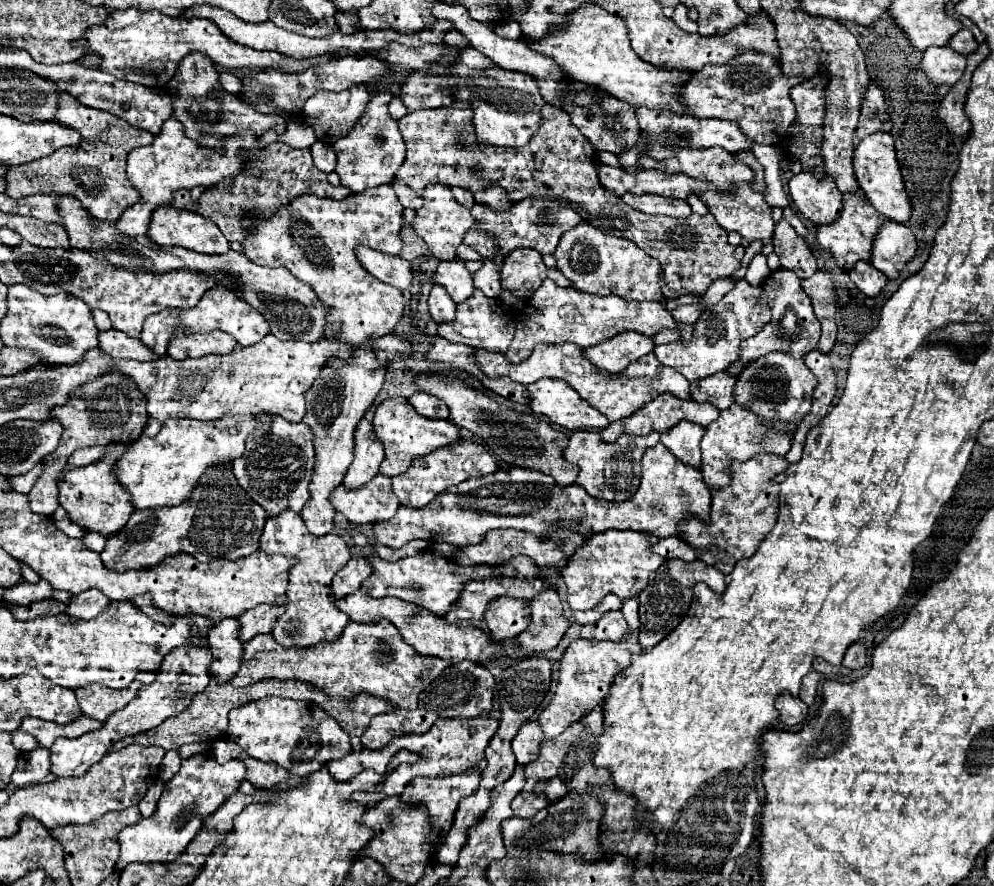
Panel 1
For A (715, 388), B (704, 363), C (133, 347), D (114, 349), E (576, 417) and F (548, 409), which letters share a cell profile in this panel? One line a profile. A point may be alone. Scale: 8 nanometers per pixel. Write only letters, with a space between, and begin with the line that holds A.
A
B
C D
E F

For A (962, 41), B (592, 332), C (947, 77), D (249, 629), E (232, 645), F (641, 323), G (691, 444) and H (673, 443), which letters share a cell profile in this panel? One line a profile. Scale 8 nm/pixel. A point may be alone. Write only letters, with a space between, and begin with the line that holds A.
A
B F
C
D
E
G H

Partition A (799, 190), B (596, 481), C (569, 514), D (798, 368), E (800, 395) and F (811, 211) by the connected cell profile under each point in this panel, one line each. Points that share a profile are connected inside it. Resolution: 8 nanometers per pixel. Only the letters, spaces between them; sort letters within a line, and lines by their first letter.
A F
B
C
D E

